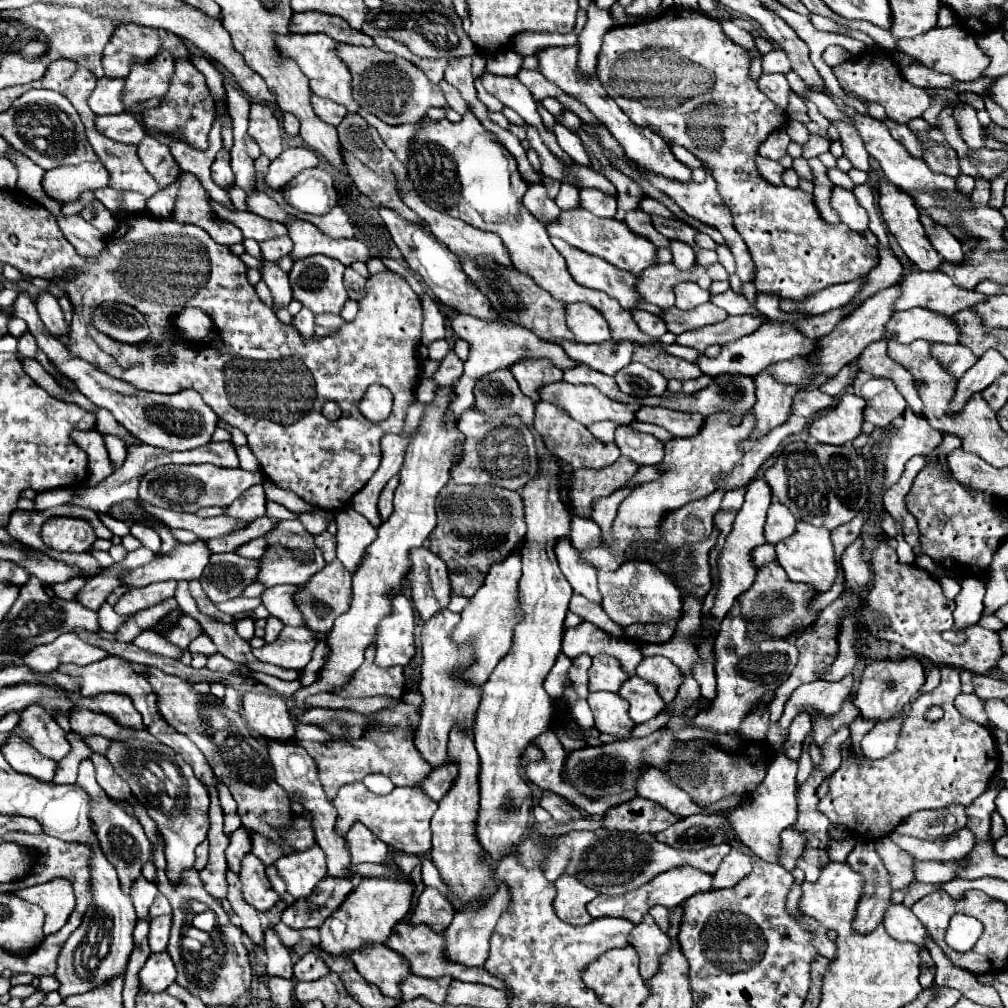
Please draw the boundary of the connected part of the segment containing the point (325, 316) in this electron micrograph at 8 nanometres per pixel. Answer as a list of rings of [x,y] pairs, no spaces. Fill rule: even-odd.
[[[323,313],[315,316],[315,323],[325,328],[341,328],[341,324],[345,324],[345,322],[341,316],[333,316],[332,313]]]

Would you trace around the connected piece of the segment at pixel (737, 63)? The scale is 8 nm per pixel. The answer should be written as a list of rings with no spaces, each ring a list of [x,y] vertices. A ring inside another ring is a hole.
[[[671,8],[653,20],[617,26],[605,34],[597,64],[597,78],[601,80],[607,94],[617,100],[619,108],[637,126],[651,128],[667,144],[679,144],[691,150],[713,172],[717,192],[723,204],[729,208],[733,216],[733,226],[745,240],[753,262],[757,252],[753,284],[759,292],[775,292],[779,298],[803,300],[809,294],[819,292],[827,286],[857,280],[865,276],[873,268],[873,264],[877,264],[877,248],[869,246],[859,232],[845,228],[845,224],[825,222],[813,202],[813,196],[799,188],[777,188],[757,172],[753,160],[757,156],[759,144],[773,130],[781,128],[787,118],[757,88],[757,82],[749,78],[749,52],[743,50],[739,44],[731,42],[723,34],[717,20],[707,18],[701,12]],[[693,116],[709,116],[709,120],[717,116],[713,132],[721,136],[721,148],[713,148],[713,152],[701,152],[701,148],[693,144],[693,136],[689,136],[689,120],[693,120]]]

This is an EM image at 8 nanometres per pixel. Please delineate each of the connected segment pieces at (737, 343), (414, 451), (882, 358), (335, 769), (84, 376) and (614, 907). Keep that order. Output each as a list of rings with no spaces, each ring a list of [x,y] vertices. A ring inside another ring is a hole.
[[[769,321],[762,324],[753,334],[743,336],[741,340],[735,340],[731,344],[723,344],[719,356],[709,358],[701,354],[701,360],[697,360],[697,366],[707,376],[717,376],[721,372],[741,372],[757,376],[757,372],[765,370],[769,364],[779,360],[791,360],[795,356],[805,356],[814,348],[814,341],[805,337],[792,323],[788,321]]]
[[[437,386],[435,388],[435,398],[425,404],[425,410],[421,414],[421,422],[417,426],[417,434],[409,442],[409,448],[405,452],[405,464],[403,464],[403,468],[399,472],[401,482],[399,482],[399,486],[395,490],[395,500],[393,500],[395,510],[379,526],[377,540],[367,548],[367,554],[365,554],[361,566],[353,574],[353,600],[351,600],[351,608],[335,620],[333,630],[327,634],[327,642],[329,642],[331,654],[329,654],[329,658],[327,658],[327,662],[325,662],[325,666],[321,670],[321,678],[315,684],[305,686],[299,692],[295,692],[295,704],[297,706],[293,710],[293,716],[299,716],[299,714],[303,714],[307,710],[307,706],[303,704],[303,700],[307,696],[319,694],[319,692],[335,692],[337,688],[345,686],[349,682],[351,674],[363,664],[363,652],[365,652],[365,648],[371,642],[375,642],[375,632],[377,632],[379,620],[385,618],[385,616],[389,616],[389,612],[391,612],[391,596],[389,596],[389,592],[399,594],[399,590],[403,586],[403,578],[409,572],[409,566],[411,566],[409,552],[413,548],[423,546],[423,542],[429,538],[431,530],[435,528],[435,520],[437,520],[437,516],[435,516],[435,498],[437,498],[439,490],[449,482],[449,478],[451,478],[449,472],[455,466],[457,458],[461,458],[461,452],[459,452],[459,448],[461,448],[461,432],[457,432],[457,420],[459,418],[457,416],[449,416],[449,404],[451,404],[451,400],[453,400],[453,388],[441,388],[441,386]]]
[[[877,340],[869,344],[857,358],[857,368],[875,378],[893,380],[901,396],[909,402],[909,408],[919,412],[921,398],[917,392],[917,382],[913,380],[913,374],[903,364],[897,364],[887,356],[887,340]]]
[[[393,704],[387,710],[373,714],[371,718],[375,724],[393,724],[385,732],[375,732],[375,740],[369,740],[369,732],[357,740],[329,740],[327,732],[319,726],[315,728],[313,724],[295,724],[295,744],[303,746],[317,762],[319,780],[329,800],[337,796],[341,786],[361,782],[367,774],[385,774],[395,786],[415,786],[431,772],[431,766],[413,746],[415,730],[419,728],[421,718],[419,712],[421,710],[409,704]]]
[[[19,294],[15,300],[15,316],[23,318],[31,330],[31,334],[37,340],[37,346],[47,354],[47,358],[65,374],[69,376],[77,390],[85,394],[95,406],[109,410],[117,422],[121,422],[133,436],[137,436],[143,444],[165,448],[165,450],[193,450],[203,444],[211,442],[211,436],[217,428],[217,414],[203,402],[203,398],[195,390],[183,390],[175,396],[163,396],[163,394],[151,394],[153,398],[147,398],[147,392],[137,392],[131,384],[115,380],[101,372],[99,368],[93,368],[85,360],[73,358],[69,350],[53,336],[49,336],[49,330],[41,324],[41,318],[35,310],[35,302],[29,294]],[[181,410],[181,412],[173,412]]]
[[[681,866],[681,868],[673,868],[673,870],[653,878],[649,884],[643,884],[641,888],[635,888],[633,892],[625,892],[621,896],[603,896],[603,894],[599,894],[595,900],[589,902],[587,910],[593,918],[617,916],[617,918],[625,918],[625,920],[637,924],[649,912],[649,908],[653,908],[657,904],[667,906],[667,908],[675,908],[677,904],[683,904],[689,896],[693,896],[697,892],[711,890],[711,882],[713,882],[711,874],[703,874],[703,872],[699,872],[691,866]]]

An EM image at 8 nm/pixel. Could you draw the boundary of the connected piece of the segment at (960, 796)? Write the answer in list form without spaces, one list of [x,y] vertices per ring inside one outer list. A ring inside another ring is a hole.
[[[941,666],[941,684],[911,704],[897,746],[889,756],[869,760],[853,754],[853,744],[849,744],[849,740],[841,744],[841,768],[831,776],[829,792],[817,804],[831,824],[845,826],[857,840],[875,842],[889,836],[905,816],[917,810],[937,810],[953,804],[969,806],[987,790],[989,778],[995,776],[1001,764],[999,748],[985,726],[957,712],[953,700],[959,692],[959,670]],[[931,706],[941,706],[945,710],[939,722],[927,722],[923,718]]]

